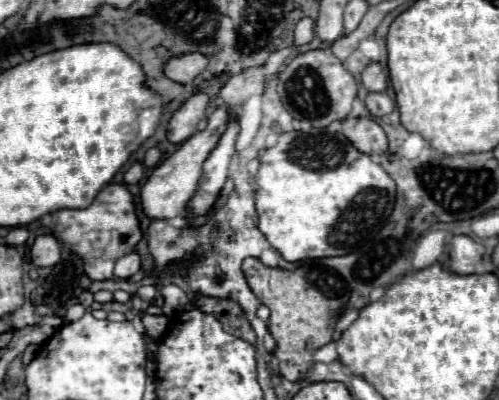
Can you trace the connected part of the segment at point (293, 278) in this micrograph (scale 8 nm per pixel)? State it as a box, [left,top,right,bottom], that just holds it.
[243,258,341,382]

